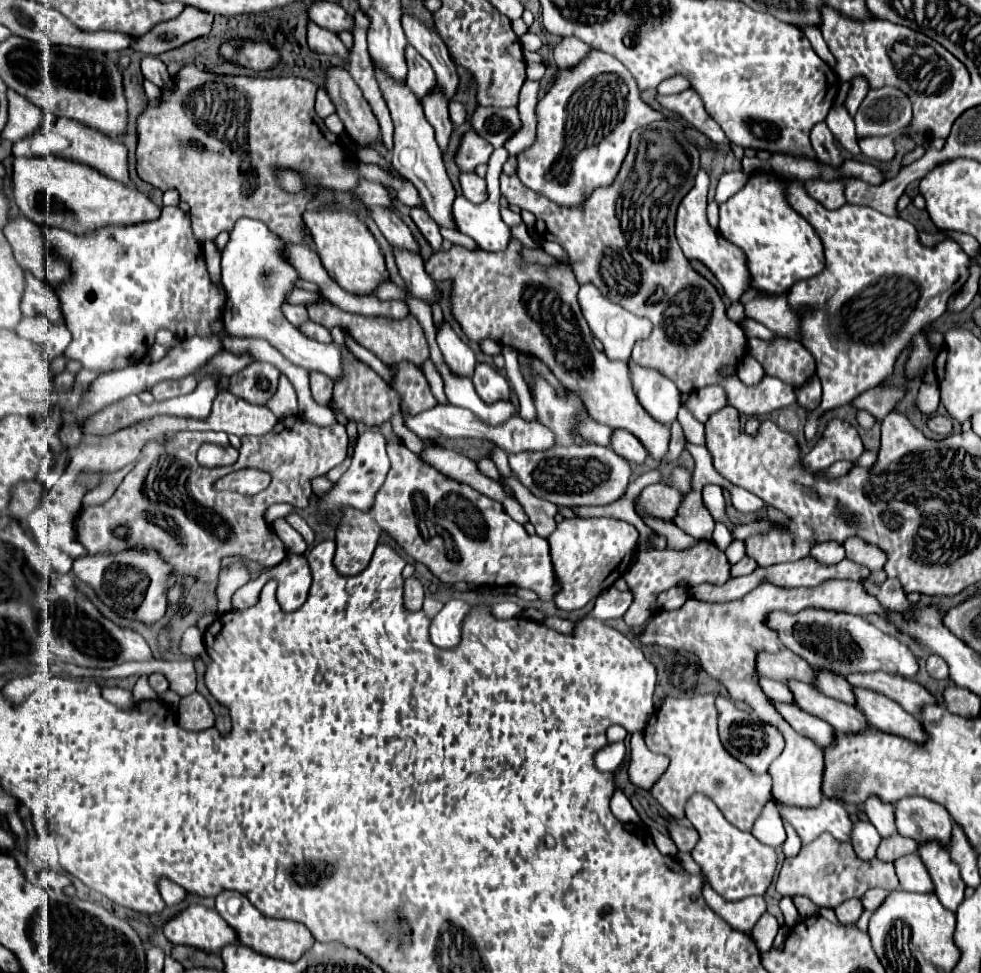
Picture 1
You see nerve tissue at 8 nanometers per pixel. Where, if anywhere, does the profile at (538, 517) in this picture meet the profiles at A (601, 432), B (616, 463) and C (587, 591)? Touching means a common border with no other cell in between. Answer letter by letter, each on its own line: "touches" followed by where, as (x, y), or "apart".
A: apart
B: touches (532, 492)
C: touches (552, 531)

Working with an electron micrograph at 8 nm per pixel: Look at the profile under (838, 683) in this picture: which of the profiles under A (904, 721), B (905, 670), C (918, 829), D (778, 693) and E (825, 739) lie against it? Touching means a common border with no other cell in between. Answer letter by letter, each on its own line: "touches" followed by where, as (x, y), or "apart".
A: touches (855, 696)
B: touches (832, 672)
C: apart
D: apart
E: apart

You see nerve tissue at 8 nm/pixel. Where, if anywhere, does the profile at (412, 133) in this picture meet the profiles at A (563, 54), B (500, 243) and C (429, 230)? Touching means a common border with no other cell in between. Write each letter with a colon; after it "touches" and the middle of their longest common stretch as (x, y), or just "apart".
A: apart
B: touches (451, 213)
C: touches (431, 216)

